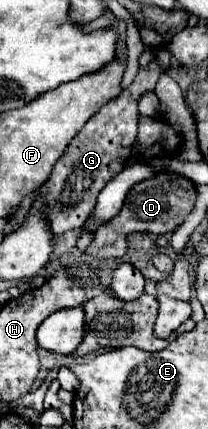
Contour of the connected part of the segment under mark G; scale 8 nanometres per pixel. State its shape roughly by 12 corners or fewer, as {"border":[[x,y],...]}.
{"border":[[157,61],[85,123],[37,189],[55,237],[129,159]]}

